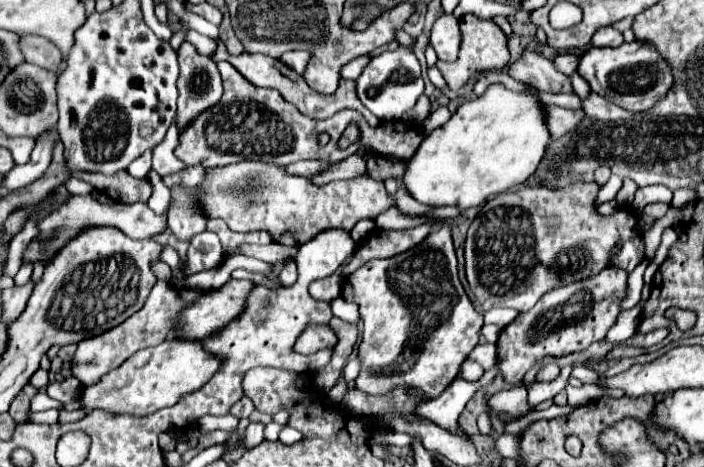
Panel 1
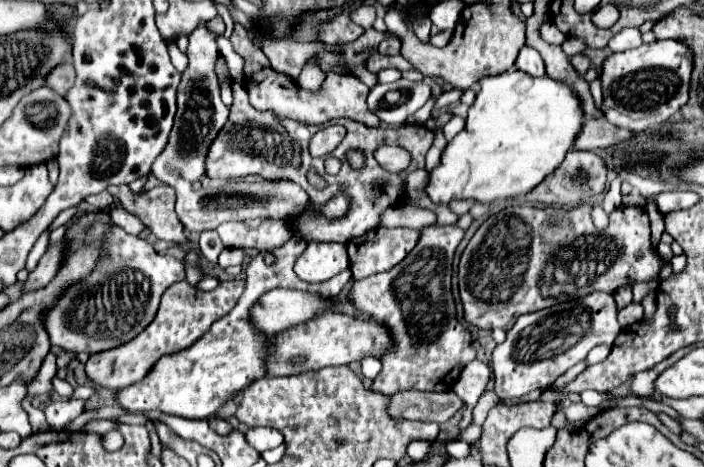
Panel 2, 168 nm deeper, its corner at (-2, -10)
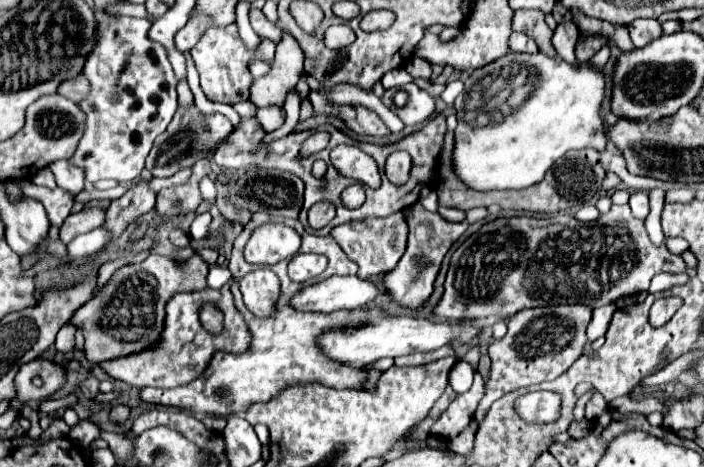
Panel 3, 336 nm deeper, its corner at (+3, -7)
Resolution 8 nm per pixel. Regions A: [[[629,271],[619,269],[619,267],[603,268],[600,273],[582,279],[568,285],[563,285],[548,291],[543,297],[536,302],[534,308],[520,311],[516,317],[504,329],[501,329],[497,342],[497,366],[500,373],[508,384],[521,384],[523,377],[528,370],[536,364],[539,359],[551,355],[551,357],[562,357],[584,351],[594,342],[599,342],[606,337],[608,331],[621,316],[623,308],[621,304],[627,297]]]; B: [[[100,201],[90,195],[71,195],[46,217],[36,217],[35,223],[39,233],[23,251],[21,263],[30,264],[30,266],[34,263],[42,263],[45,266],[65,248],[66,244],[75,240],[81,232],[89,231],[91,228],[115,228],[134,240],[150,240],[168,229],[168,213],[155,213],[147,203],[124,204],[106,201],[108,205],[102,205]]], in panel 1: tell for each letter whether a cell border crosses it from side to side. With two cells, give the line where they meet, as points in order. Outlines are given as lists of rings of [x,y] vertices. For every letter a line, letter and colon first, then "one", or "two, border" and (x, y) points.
A: one
B: one

